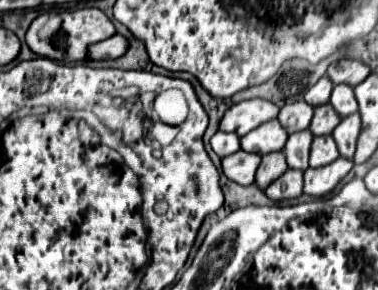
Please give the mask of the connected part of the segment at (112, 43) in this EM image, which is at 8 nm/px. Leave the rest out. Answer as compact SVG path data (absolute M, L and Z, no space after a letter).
M117 33L101 43L95 43L89 49L89 57L91 59L117 59L117 57L123 57L127 49L129 49L129 41Z

